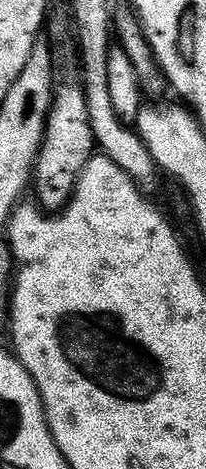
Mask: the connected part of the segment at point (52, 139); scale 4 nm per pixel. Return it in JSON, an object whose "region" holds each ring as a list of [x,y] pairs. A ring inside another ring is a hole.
{"region":[[[58,82],[53,89],[53,100],[49,102],[49,115],[45,118],[45,132],[41,138],[41,148],[33,163],[31,191],[34,191],[38,207],[49,213],[60,212],[73,196],[73,186],[87,161],[95,154],[95,144],[91,125],[87,117],[87,101],[80,82]]]}

